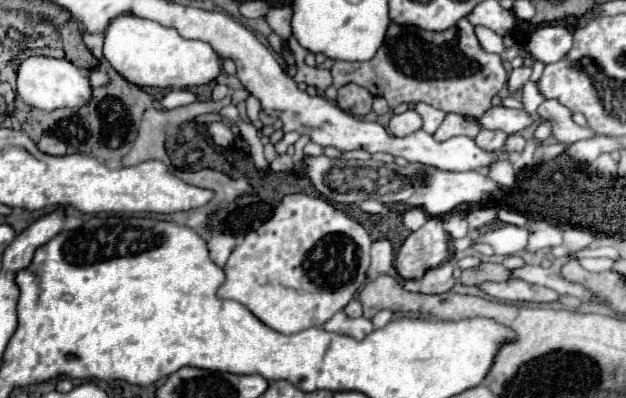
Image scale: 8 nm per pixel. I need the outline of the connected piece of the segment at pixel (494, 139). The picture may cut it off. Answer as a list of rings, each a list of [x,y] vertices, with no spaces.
[[[482,129],[478,135],[476,135],[476,143],[482,147],[482,149],[500,149],[508,139],[508,133],[496,129],[496,131],[490,131],[490,129]]]

